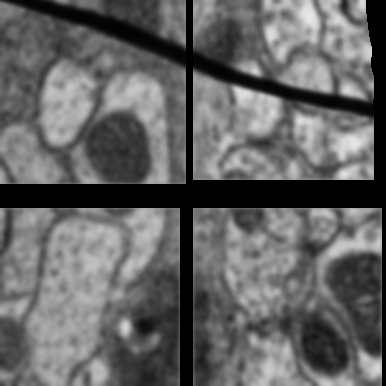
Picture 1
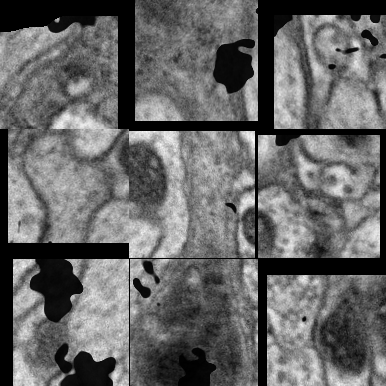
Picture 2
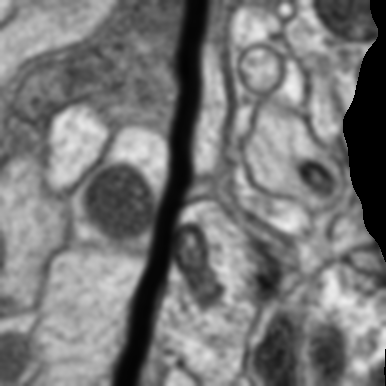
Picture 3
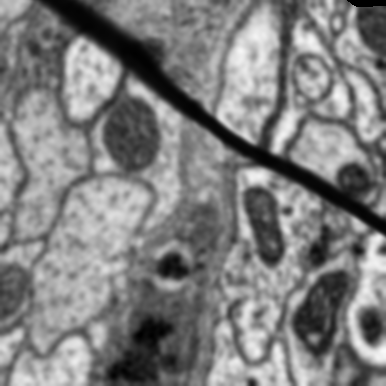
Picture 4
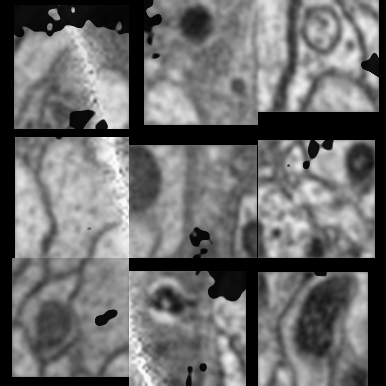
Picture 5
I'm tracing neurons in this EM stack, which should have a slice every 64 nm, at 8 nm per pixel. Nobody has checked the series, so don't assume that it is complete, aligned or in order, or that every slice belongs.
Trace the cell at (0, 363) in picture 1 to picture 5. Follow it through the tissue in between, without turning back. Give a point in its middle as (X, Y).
(53, 328)

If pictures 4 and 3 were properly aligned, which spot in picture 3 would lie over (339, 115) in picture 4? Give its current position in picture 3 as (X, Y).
(293, 107)

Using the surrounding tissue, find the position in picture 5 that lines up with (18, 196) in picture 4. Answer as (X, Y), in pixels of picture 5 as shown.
(47, 249)

